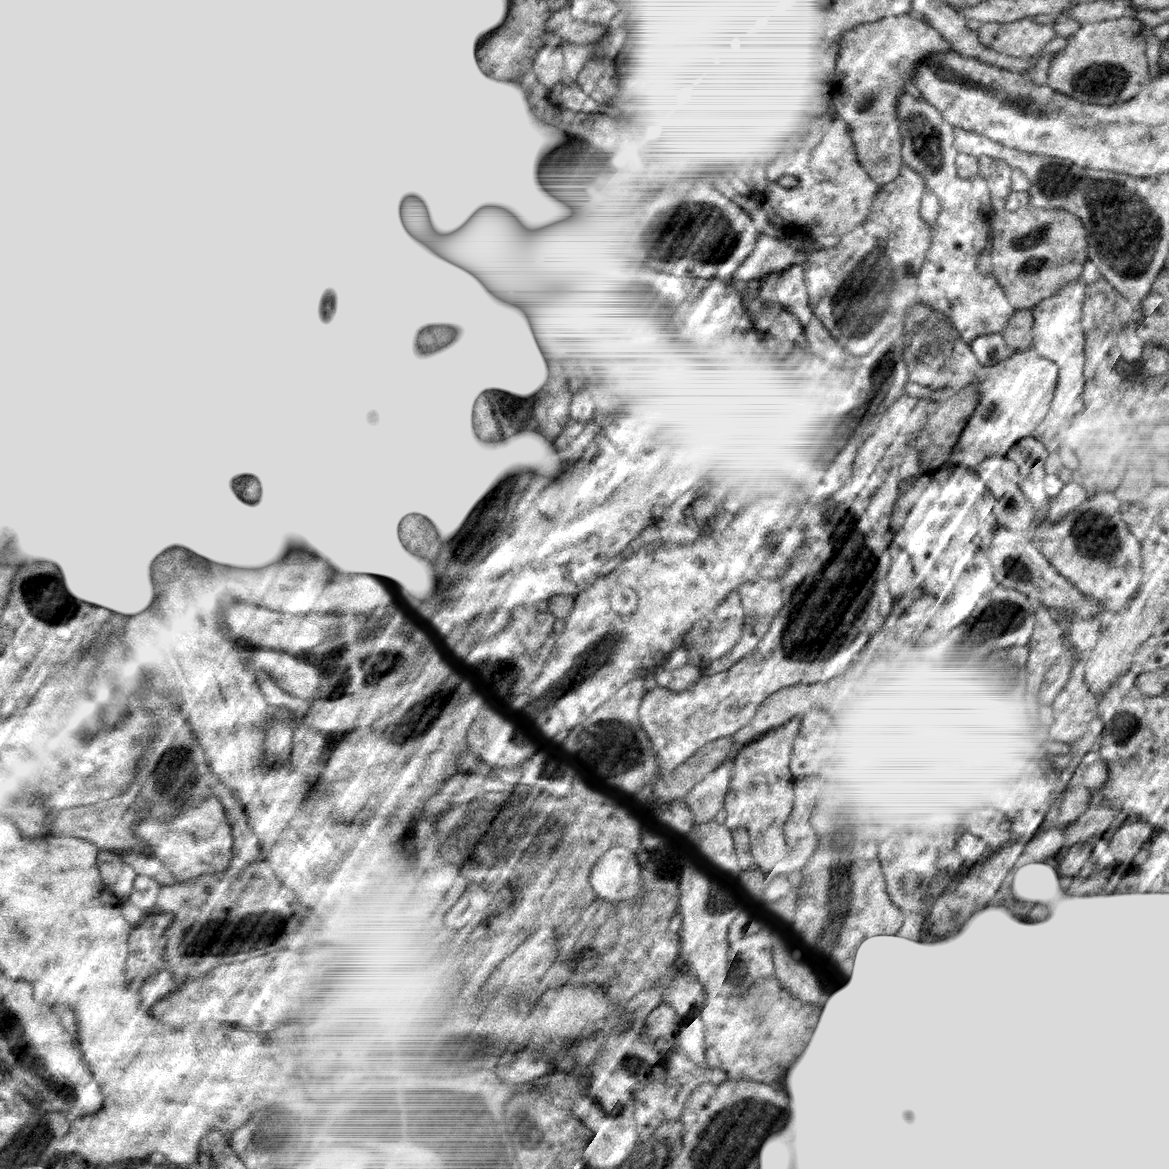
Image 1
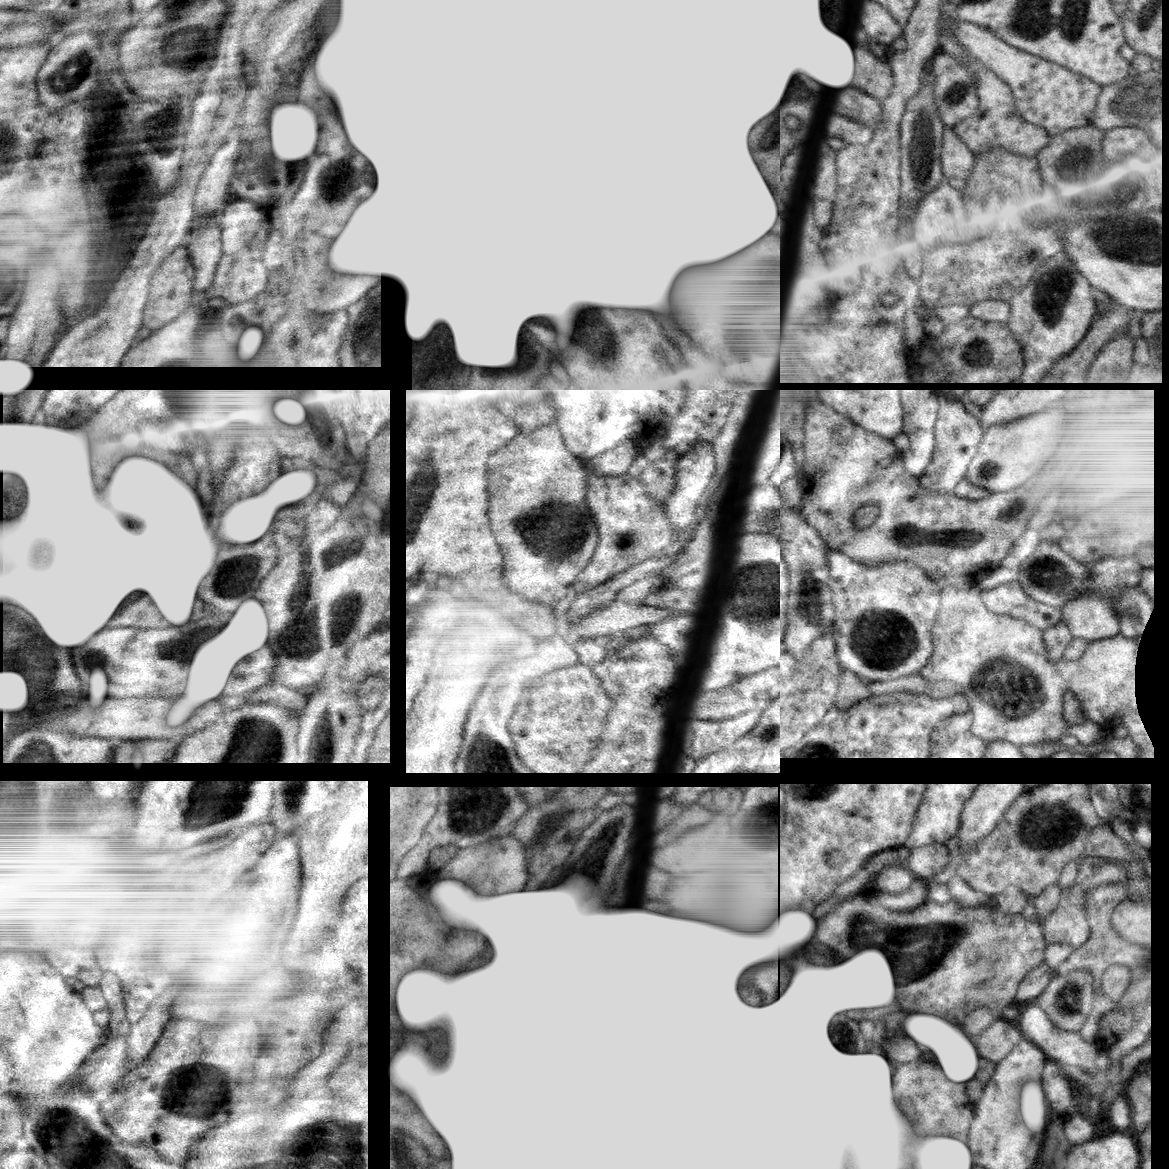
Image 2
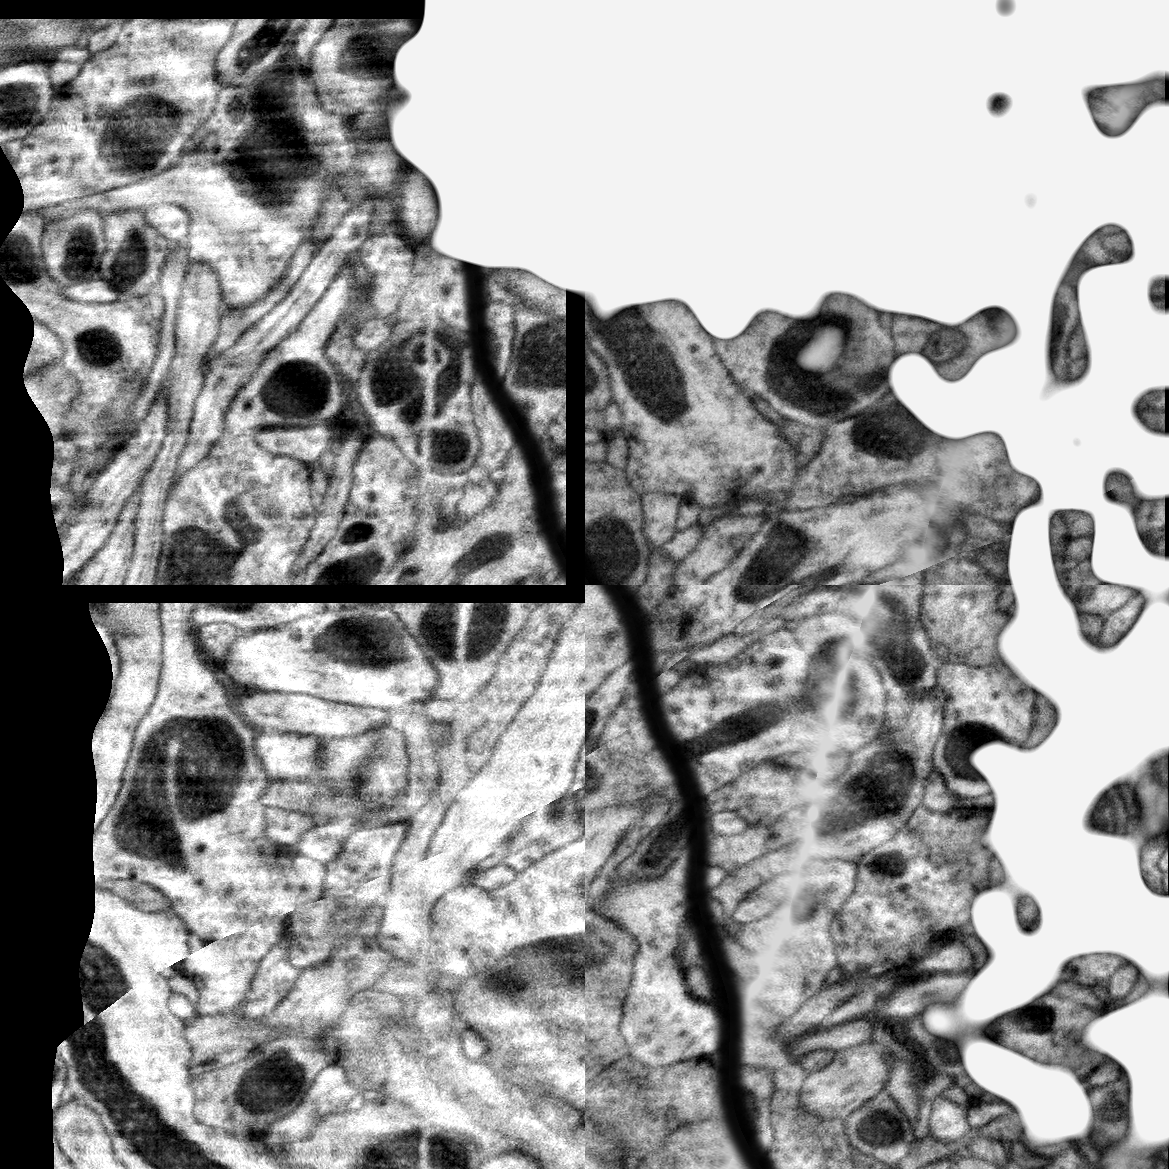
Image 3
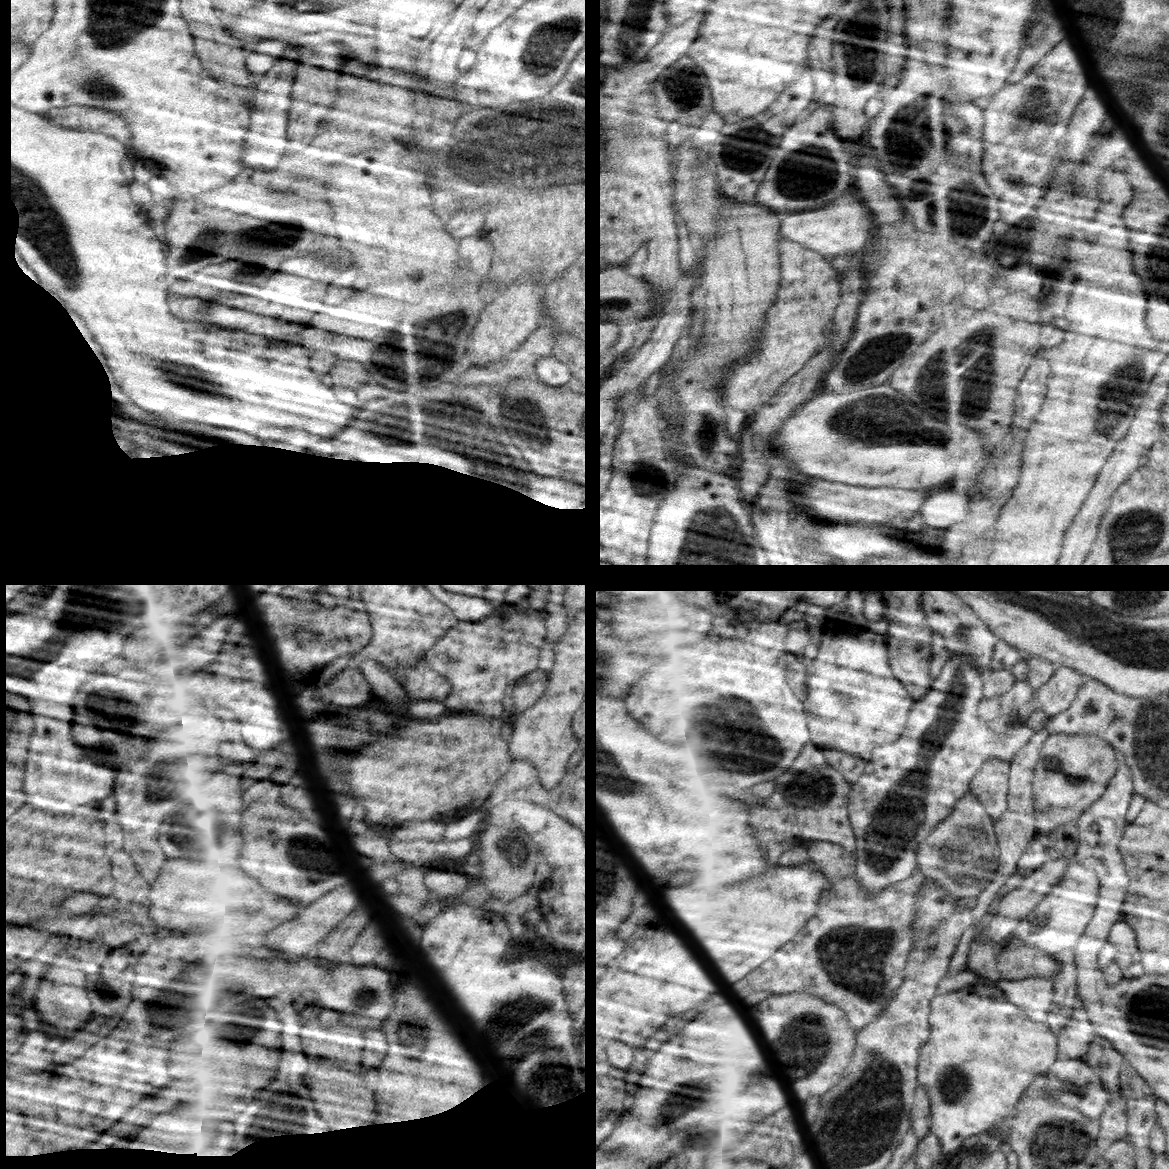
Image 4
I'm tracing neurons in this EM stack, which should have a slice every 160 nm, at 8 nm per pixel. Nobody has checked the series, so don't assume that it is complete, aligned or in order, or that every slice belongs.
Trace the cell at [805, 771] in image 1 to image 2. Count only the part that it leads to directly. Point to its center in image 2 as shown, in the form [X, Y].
[854, 799]

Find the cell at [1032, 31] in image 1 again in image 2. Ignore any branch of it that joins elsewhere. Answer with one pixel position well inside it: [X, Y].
[996, 125]

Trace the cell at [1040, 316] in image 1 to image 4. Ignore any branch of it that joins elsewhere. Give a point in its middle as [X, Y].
[1154, 1024]

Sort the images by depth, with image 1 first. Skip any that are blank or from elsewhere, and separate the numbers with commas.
1, 4, 3, 2

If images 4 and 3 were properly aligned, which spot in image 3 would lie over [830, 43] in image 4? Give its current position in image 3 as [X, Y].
[332, 263]

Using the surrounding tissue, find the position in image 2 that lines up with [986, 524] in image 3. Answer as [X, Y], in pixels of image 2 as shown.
[834, 404]

